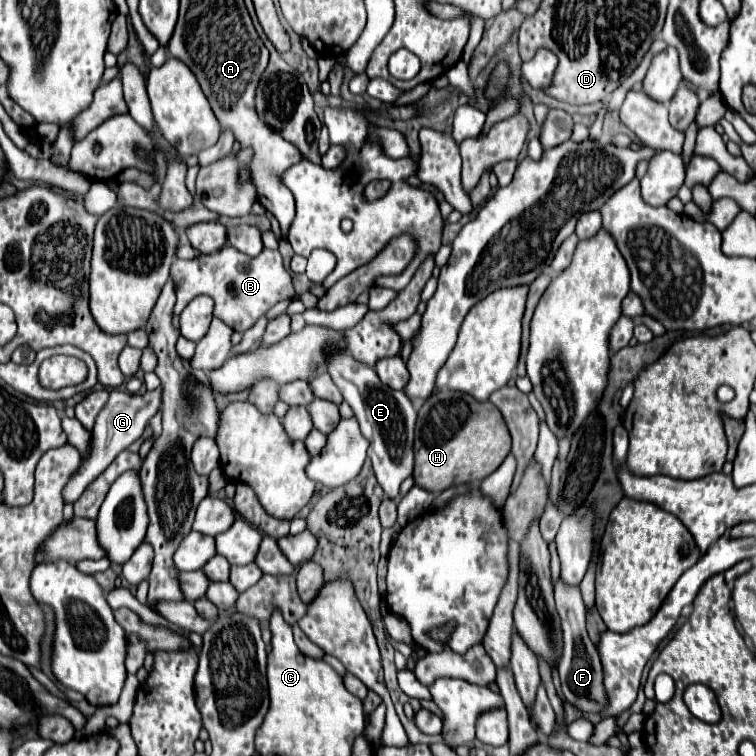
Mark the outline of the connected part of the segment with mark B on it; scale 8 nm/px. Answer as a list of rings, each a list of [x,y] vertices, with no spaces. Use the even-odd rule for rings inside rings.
[[[227,244],[223,250],[209,256],[199,254],[193,260],[175,260],[171,278],[175,280],[177,290],[177,304],[173,310],[175,316],[179,316],[195,296],[207,294],[215,300],[213,314],[241,334],[249,330],[277,302],[295,296],[291,276],[285,270],[277,250],[263,250],[259,256],[249,258],[247,254],[241,254],[237,248]]]

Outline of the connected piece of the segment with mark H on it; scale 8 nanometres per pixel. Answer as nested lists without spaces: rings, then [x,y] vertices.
[[[441,390],[419,408],[415,426],[415,484],[441,494],[459,484],[481,484],[511,452],[511,434],[495,404],[477,402],[465,392]]]

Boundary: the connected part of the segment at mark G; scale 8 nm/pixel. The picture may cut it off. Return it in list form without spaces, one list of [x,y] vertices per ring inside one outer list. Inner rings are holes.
[[[163,386],[145,394],[131,394],[121,390],[111,392],[109,402],[105,404],[105,410],[101,410],[101,414],[97,416],[97,426],[93,428],[91,458],[81,462],[79,470],[69,480],[69,486],[65,486],[65,502],[75,502],[83,494],[83,490],[89,486],[89,482],[93,482],[123,450],[127,450],[135,440],[141,438],[145,426],[161,408],[161,394],[163,394]]]

